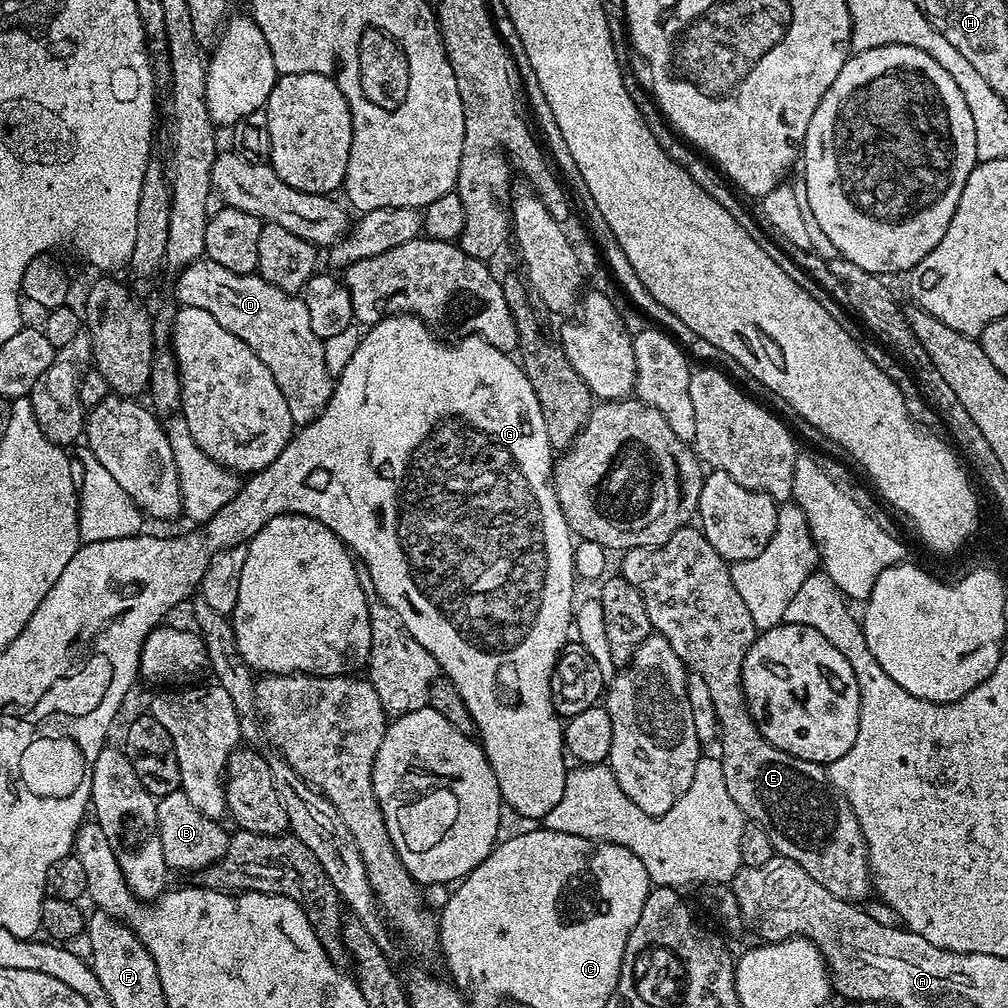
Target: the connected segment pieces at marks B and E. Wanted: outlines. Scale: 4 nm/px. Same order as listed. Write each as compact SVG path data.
M171 792L159 797L156 802L158 814L158 834L162 838L162 854L166 858L169 869L180 872L193 872L199 874L208 868L222 854L226 854L229 829L223 828L220 820L211 820L184 792Z
M696 526L679 528L670 538L670 542L666 542L657 548L631 548L630 551L623 553L621 560L624 561L621 562L620 568L618 568L619 575L624 576L626 582L630 582L630 586L634 586L634 590L638 590L642 594L642 602L646 602L646 614L650 618L655 635L666 638L666 642L670 642L670 647L673 648L674 654L678 654L678 658L682 658L682 662L689 672L699 674L702 679L706 681L706 687L710 690L710 698L714 698L714 710L718 710L718 722L720 723L718 733L720 751L718 751L718 757L722 764L726 788L730 792L730 797L737 803L737 806L740 807L745 817L747 817L751 823L762 826L762 830L766 830L773 849L775 849L779 855L798 862L798 866L802 866L802 870L806 870L806 874L810 874L810 878L814 878L814 882L826 886L826 890L830 890L830 894L834 894L834 898L842 898L843 900L851 900L853 902L864 902L864 899L868 896L868 892L870 896L870 893L873 891L874 885L872 883L872 873L868 866L868 843L862 834L862 826L858 822L858 818L854 814L850 802L846 802L844 795L838 792L835 786L832 785L828 777L828 769L825 765L806 762L802 758L794 758L794 754L786 754L786 750L778 750L778 746L766 742L766 738L758 730L758 726L748 712L748 706L744 702L742 662L746 662L746 650L750 650L750 646L756 641L758 630L754 626L754 618L750 618L750 610L746 610L746 602L742 602L741 596L738 595L738 590L734 590L732 569L729 561L720 557L718 550L714 550L714 546L710 546L710 542L706 542L703 532Z

